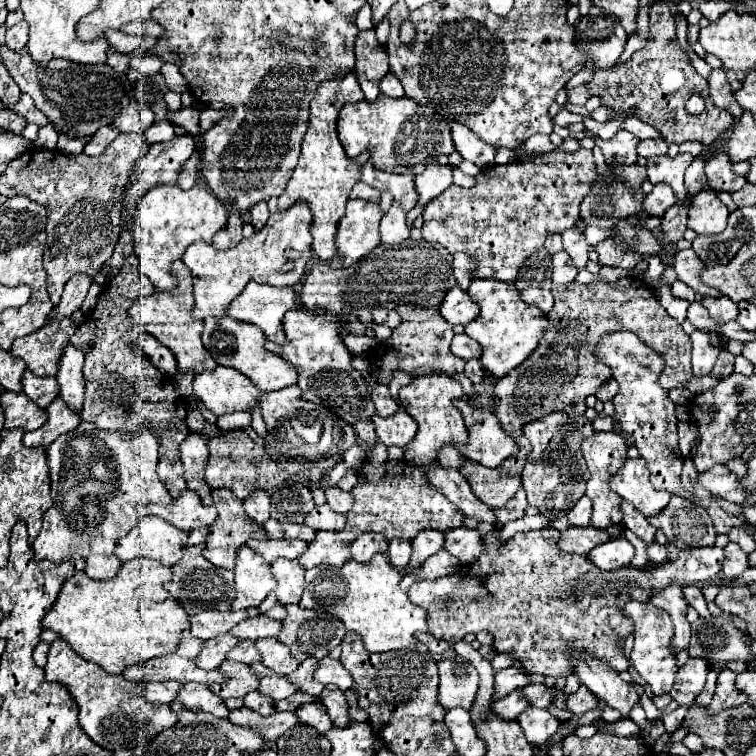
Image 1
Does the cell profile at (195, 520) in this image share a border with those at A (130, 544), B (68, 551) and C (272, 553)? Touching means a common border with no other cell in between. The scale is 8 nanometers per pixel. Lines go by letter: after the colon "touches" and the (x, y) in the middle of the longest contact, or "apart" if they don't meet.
A: touches (170, 523)
B: touches (162, 505)
C: apart

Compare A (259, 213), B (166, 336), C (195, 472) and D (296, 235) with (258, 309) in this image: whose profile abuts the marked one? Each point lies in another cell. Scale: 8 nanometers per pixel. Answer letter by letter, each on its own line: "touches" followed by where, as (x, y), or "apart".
A: apart
B: apart
C: apart
D: touches (258, 282)

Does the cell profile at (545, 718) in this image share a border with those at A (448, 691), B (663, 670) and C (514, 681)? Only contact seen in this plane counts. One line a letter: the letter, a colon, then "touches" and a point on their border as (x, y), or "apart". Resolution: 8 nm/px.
A: apart
B: apart
C: apart

